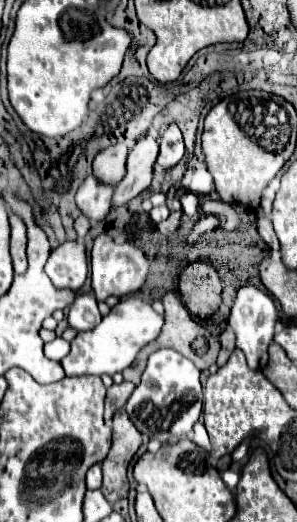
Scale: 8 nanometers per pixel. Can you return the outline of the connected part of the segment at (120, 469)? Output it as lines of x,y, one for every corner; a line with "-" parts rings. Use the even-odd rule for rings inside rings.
123,408
117,410
113,416
113,446
101,464
103,468
101,492
111,504
125,498
129,492
127,466
135,456
135,452
139,450
141,442
143,442
141,432
133,426
127,412

